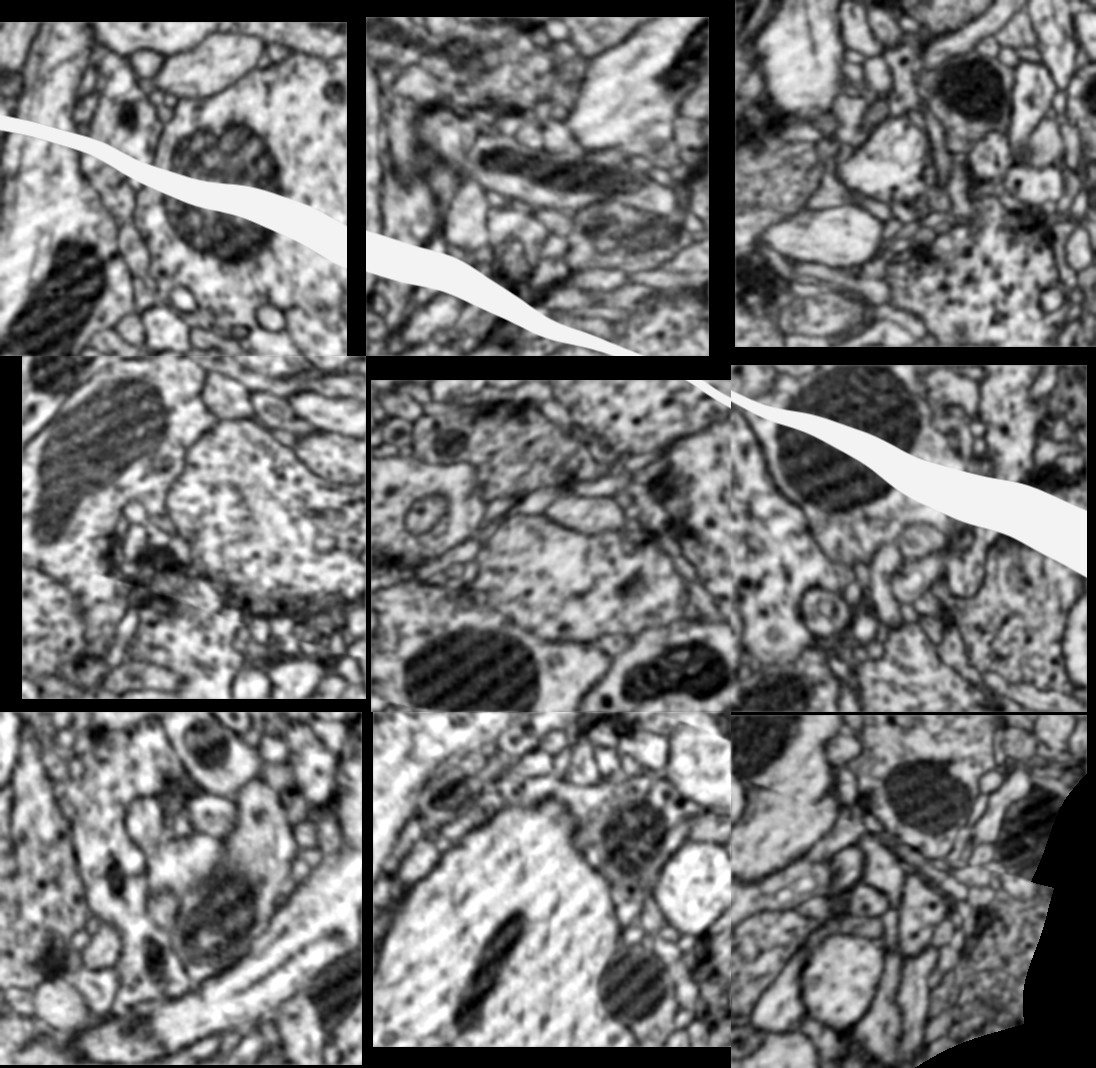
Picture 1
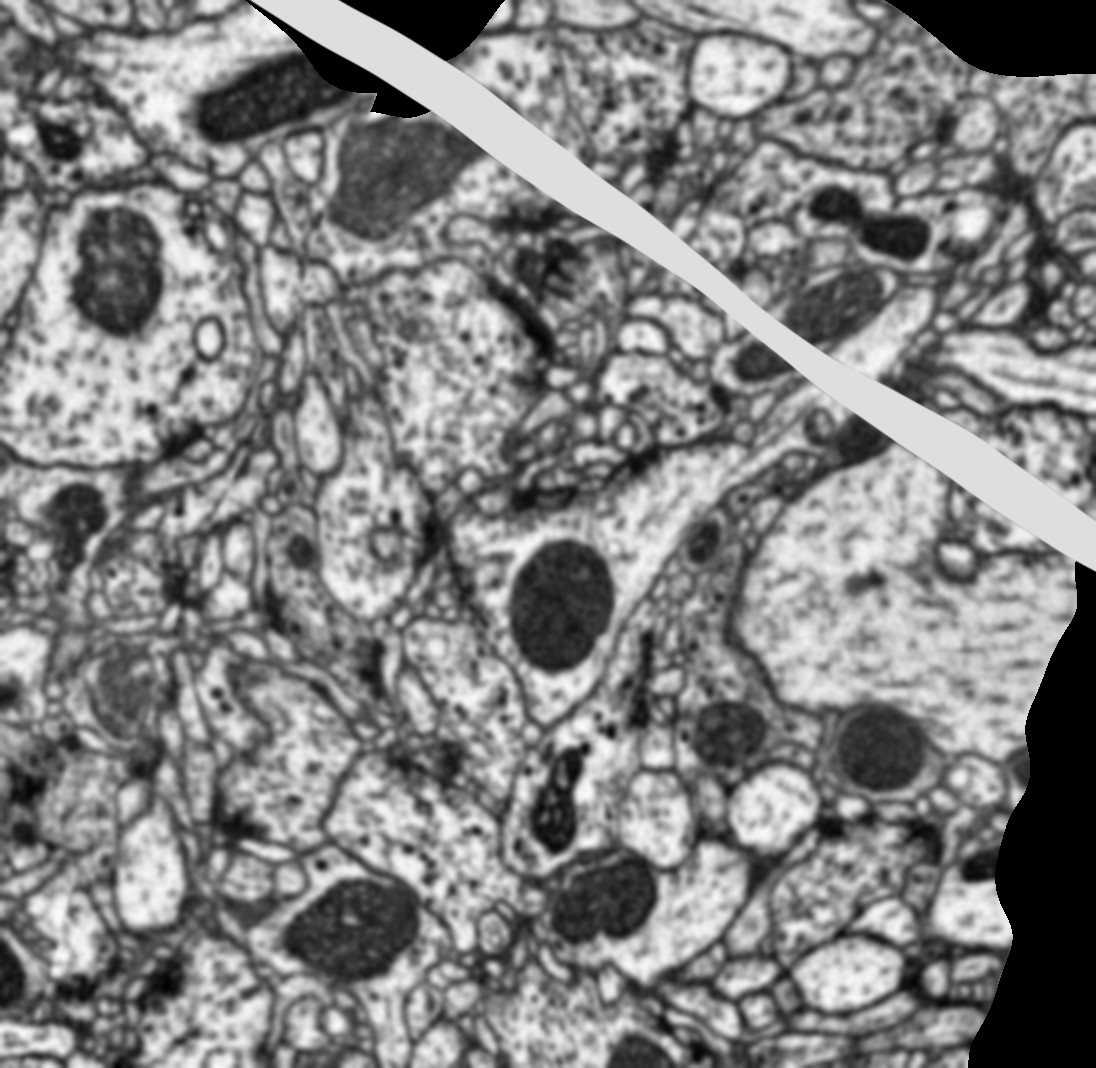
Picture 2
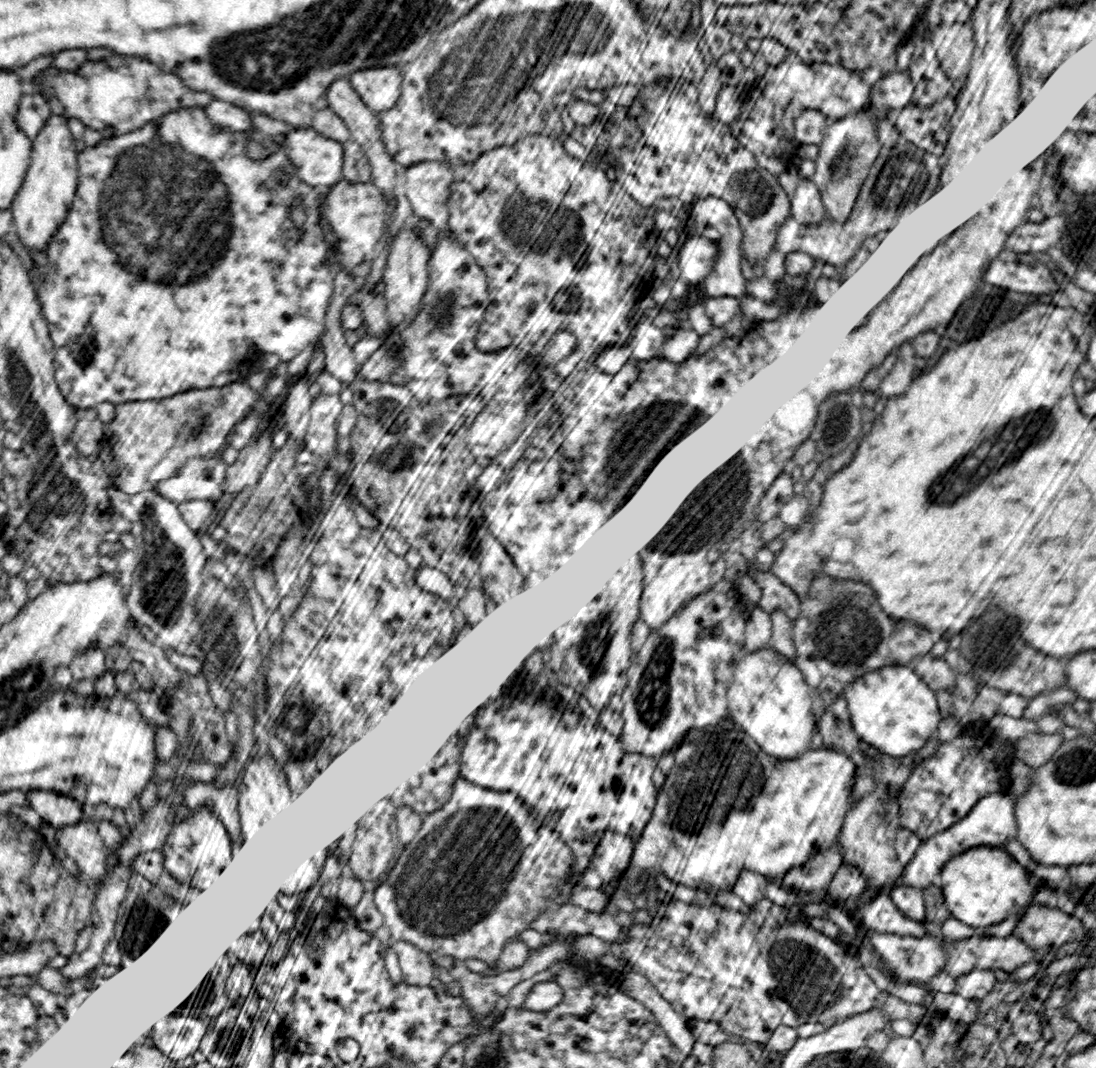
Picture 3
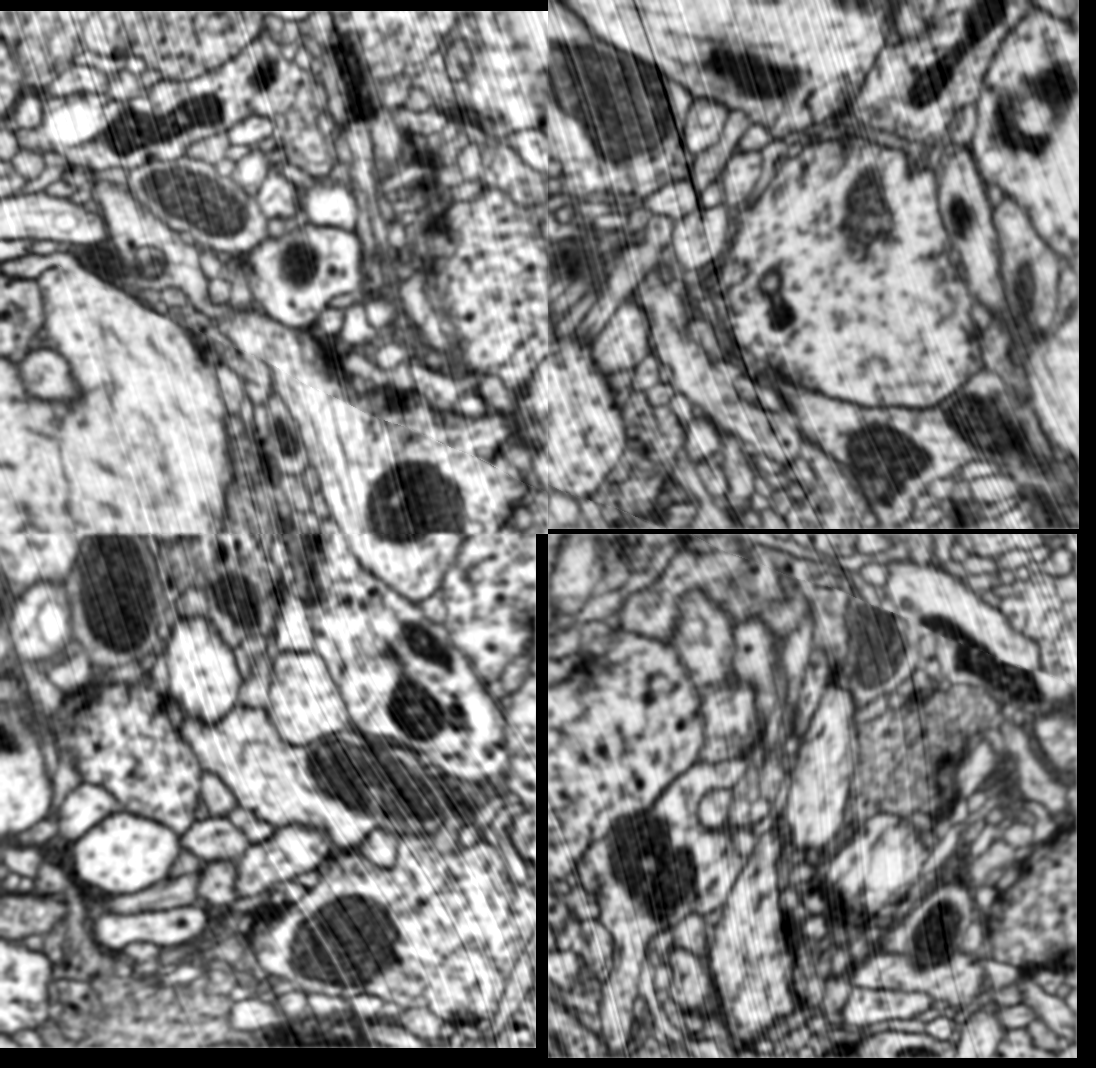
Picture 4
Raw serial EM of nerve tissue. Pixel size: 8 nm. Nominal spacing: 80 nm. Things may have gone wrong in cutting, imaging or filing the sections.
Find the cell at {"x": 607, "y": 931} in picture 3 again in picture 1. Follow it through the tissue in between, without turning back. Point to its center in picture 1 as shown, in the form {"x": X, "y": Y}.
{"x": 886, "y": 558}

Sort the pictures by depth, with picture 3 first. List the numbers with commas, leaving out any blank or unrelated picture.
3, 1, 2, 4

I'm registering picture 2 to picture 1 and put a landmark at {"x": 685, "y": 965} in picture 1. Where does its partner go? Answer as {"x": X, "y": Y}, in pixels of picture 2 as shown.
{"x": 855, "y": 807}

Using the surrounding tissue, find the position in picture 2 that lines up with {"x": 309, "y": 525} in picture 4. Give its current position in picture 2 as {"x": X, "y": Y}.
{"x": 665, "y": 619}

